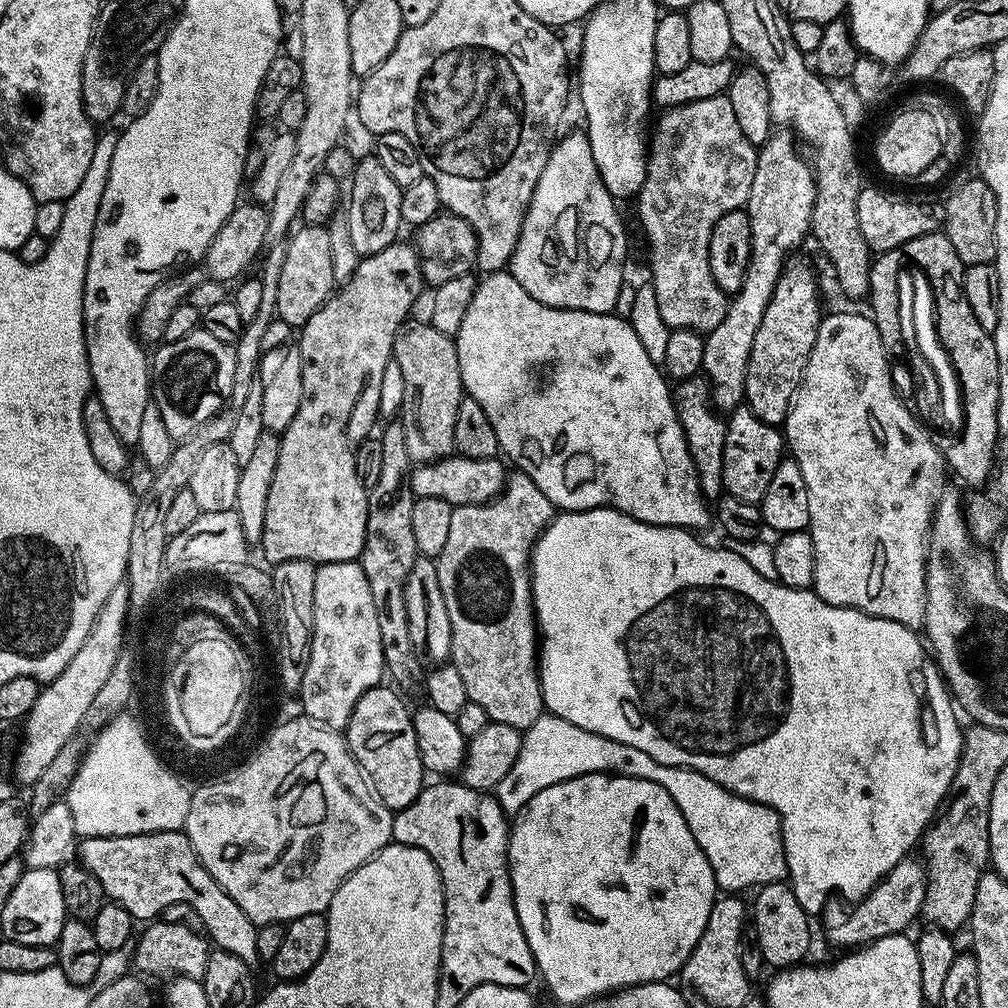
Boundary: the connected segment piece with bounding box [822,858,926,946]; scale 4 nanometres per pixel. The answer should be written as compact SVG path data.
M912 859L899 860L848 913L844 913L844 908L840 905L843 903L839 899L829 899L824 906L822 919L830 943L865 946L876 939L886 938L887 935L903 933L918 920L926 898L926 874L923 863L919 859Z

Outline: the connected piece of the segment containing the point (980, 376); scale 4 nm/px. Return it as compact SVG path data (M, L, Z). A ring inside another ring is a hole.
M944 231L931 232L930 234L922 234L922 238L910 238L910 242L906 242L902 246L898 246L894 250L890 250L889 252L881 252L879 255L875 257L872 261L872 269L870 270L870 274L868 275L868 295L866 297L866 303L869 304L872 309L870 309L870 315L872 317L872 321L876 323L878 326L878 334L883 337L887 337L889 335L888 331L895 329L898 324L898 317L896 318L896 307L899 306L900 300L896 297L896 279L900 276L900 267L903 266L904 263L909 260L913 265L911 266L913 269L922 271L926 274L926 277L929 279L930 290L933 291L933 306L936 308L936 330L937 336L940 339L941 346L945 348L948 352L949 358L952 360L953 370L955 370L957 374L957 382L960 384L960 392L961 392L961 402L964 408L964 424L958 431L958 434L953 435L953 440L948 440L945 444L941 443L939 445L939 450L941 456L944 457L945 465L950 469L951 475L952 472L957 476L958 479L961 480L964 484L976 484L972 486L983 486L988 483L994 469L997 467L998 459L996 460L996 440L999 441L1001 439L1000 431L998 430L998 354L994 351L994 342L992 341L991 332L987 332L986 330L982 330L982 326L978 323L978 318L974 318L974 310L970 310L970 302L966 302L966 294L964 293L964 270L966 265L962 263L962 261L958 258L958 254L954 251L954 245L950 242L950 238Z

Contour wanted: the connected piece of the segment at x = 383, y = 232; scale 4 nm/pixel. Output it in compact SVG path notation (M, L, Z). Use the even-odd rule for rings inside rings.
M368 154L365 160L356 160L356 169L350 177L352 189L346 192L346 211L350 222L350 239L354 250L363 258L373 256L386 246L397 243L396 236L402 229L404 219L402 218L402 189L394 178L390 178L390 173L382 167L382 162L378 162L375 155Z

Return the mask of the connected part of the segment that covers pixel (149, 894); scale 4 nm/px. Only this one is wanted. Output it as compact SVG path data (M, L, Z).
M182 830L130 836L90 836L79 841L78 860L86 870L90 870L90 874L94 874L94 878L98 878L105 897L122 905L133 921L150 922L163 915L167 906L188 904L202 918L204 932L216 948L238 954L238 958L247 964L257 963L258 926L246 918L234 898L230 898L200 864L192 843Z

